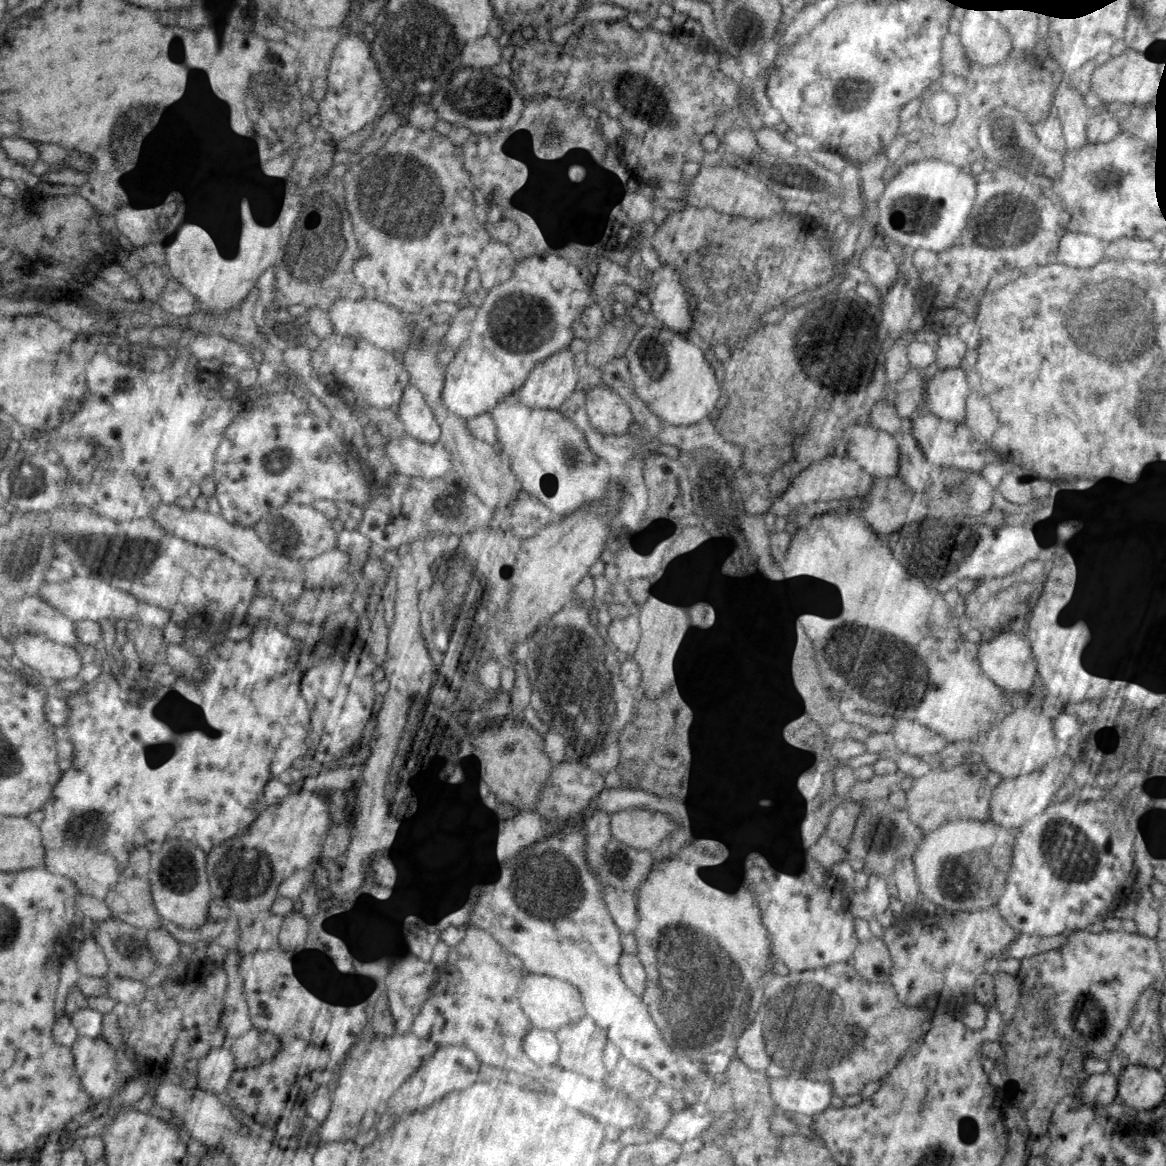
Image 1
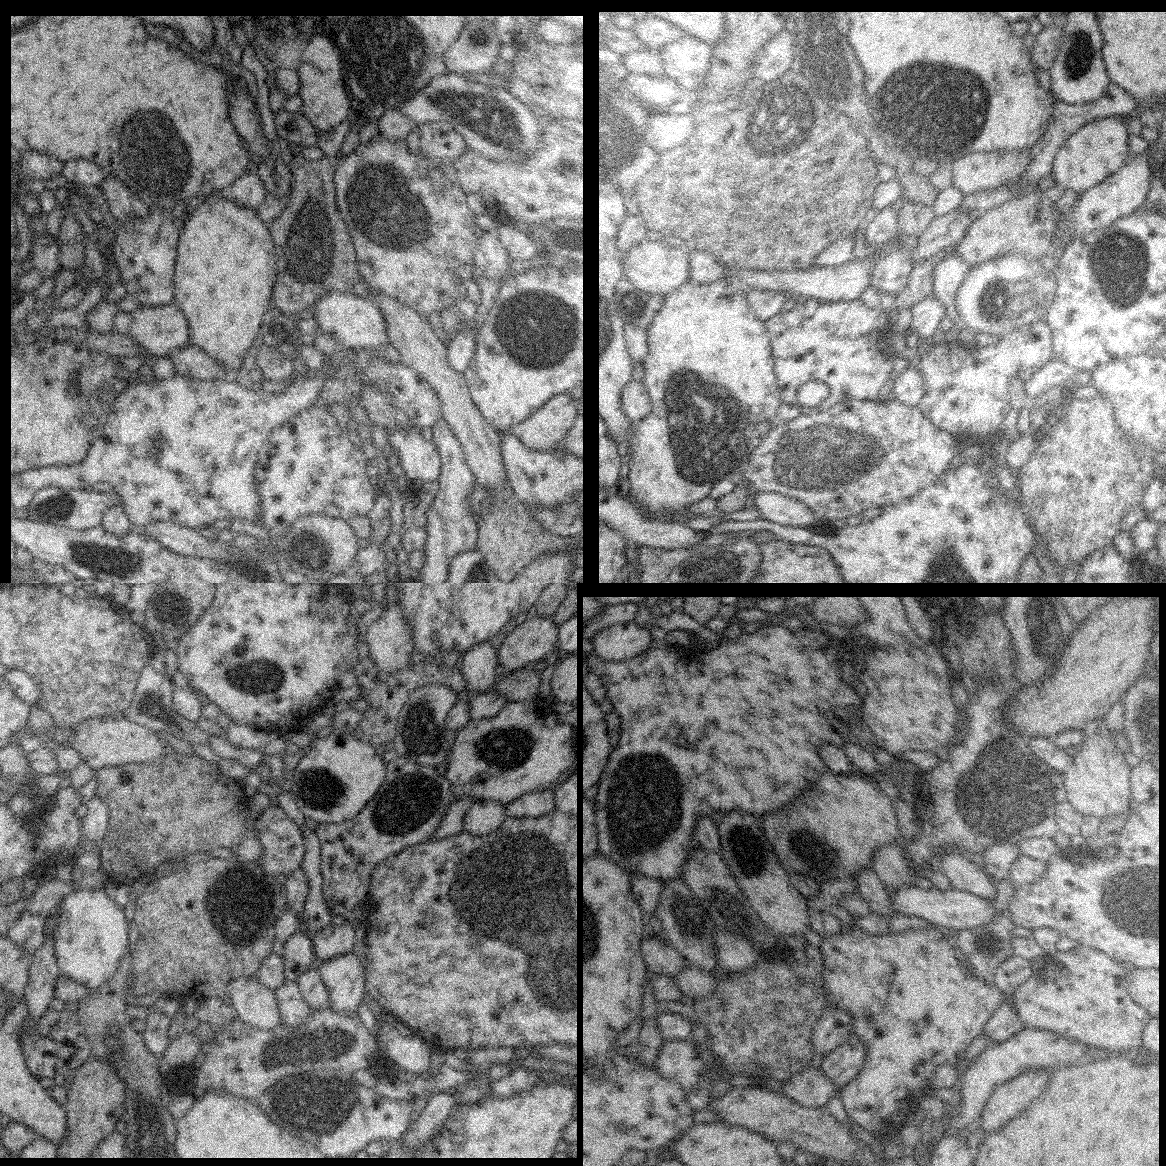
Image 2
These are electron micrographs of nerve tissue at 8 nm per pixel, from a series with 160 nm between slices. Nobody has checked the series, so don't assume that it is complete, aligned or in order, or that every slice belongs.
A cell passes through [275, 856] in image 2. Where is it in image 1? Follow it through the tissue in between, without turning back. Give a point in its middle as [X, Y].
[881, 266]

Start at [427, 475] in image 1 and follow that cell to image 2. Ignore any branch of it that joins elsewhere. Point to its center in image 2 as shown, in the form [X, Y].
[420, 460]

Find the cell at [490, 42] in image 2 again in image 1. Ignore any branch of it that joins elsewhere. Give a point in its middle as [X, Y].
[486, 53]

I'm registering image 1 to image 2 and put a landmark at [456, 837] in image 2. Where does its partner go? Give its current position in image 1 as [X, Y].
[1055, 263]

